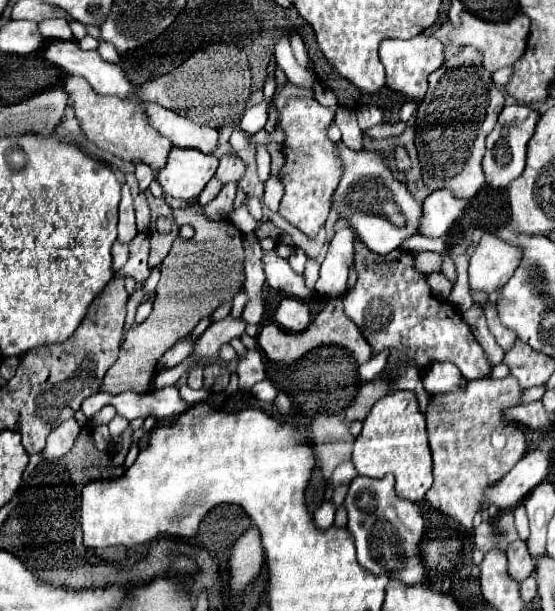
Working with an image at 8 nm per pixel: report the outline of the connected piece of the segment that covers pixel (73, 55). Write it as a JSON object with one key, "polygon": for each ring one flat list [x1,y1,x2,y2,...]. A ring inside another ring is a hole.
{"polygon":[[52,40,46,46,44,52,46,60,52,64,58,64,64,68,70,76,82,76,90,82,94,92,118,96,122,100,132,98,138,92,138,86,134,86,124,70,120,66,114,66,106,62,98,52,82,50,76,42,60,42]]}

